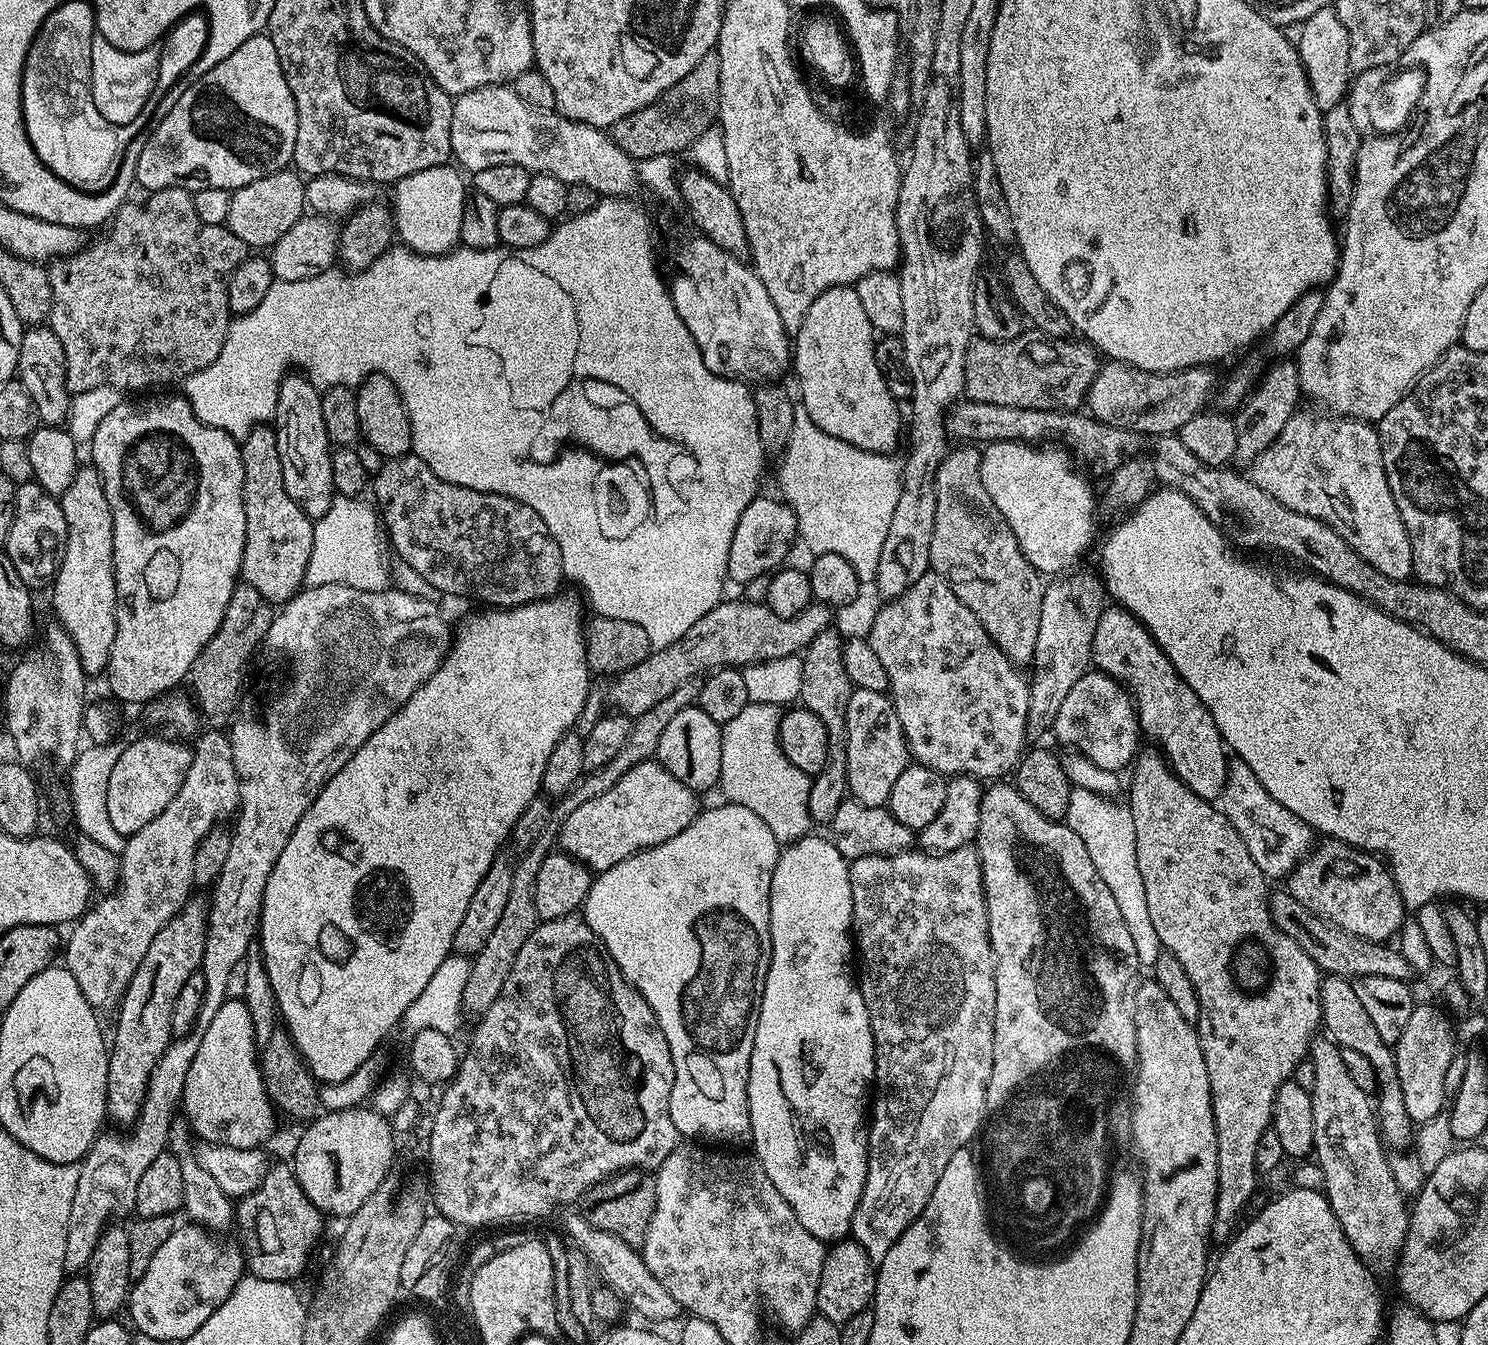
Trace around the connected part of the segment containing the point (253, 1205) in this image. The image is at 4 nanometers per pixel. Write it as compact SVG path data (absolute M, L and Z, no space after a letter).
M273 1163L260 1185L250 1195L239 1197L234 1208L234 1224L240 1227L247 1271L267 1280L295 1281L295 1276L303 1274L324 1232L324 1221L325 1214L316 1208L296 1180L293 1165Z

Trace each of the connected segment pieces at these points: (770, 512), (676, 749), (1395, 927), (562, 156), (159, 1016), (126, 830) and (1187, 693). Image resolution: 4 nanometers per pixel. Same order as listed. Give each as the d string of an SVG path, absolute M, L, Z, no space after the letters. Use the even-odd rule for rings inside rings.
M765 494L757 495L755 500L742 510L738 526L734 530L734 542L730 542L728 555L728 575L737 585L743 586L764 573L771 573L785 563L788 551L792 548L792 539L797 539L796 515L783 499L771 500ZM784 560L784 561L783 561Z
M698 706L678 710L678 714L670 718L662 739L658 741L655 759L691 792L703 794L711 788L715 789L722 774L721 727L718 722L714 722L714 718L710 718L710 714L706 714Z
M1328 838L1320 843L1313 847L1308 857L1292 871L1291 876L1287 877L1286 891L1306 910L1313 912L1326 923L1333 924L1334 927L1370 941L1391 941L1391 936L1395 937L1406 923L1404 899L1400 897L1391 871L1373 853L1363 852L1362 849L1344 844L1341 840Z
M497 86L494 88L479 88L478 90L470 90L466 94L455 97L452 106L452 121L450 122L450 142L452 143L452 154L455 163L461 169L467 170L469 173L476 173L478 170L486 170L486 166L498 166L499 164L517 164L523 168L527 168L529 172L535 174L537 172L545 172L551 176L556 176L563 184L581 184L582 186L590 186L590 190L594 190L601 197L619 196L621 198L632 194L635 188L638 188L638 168L632 157L627 156L615 142L612 141L611 135L607 131L595 128L589 124L579 124L573 120L567 120L565 116L561 116L559 112L553 110L538 110L534 106L526 106L526 102L522 102L522 98L518 98L518 94L514 94L511 87Z
M189 898L182 910L154 934L150 950L138 962L132 980L124 991L116 1016L116 1033L110 1036L106 1094L108 1095L107 1119L116 1126L131 1126L136 1123L142 1110L142 1102L148 1093L148 1083L153 1070L158 1066L162 1054L166 1054L172 1035L174 1002L186 986L186 978L200 971L202 954L206 950L208 937L207 899Z
M168 734L160 735L164 736L140 736L133 744L125 743L122 758L118 758L118 763L114 765L114 771L110 774L110 782L106 786L106 811L110 814L114 830L118 830L118 834L122 834L125 838L142 830L146 822L154 822L154 818L158 818L158 814L162 814L162 810L170 806L174 794L182 790L186 770L190 770L192 748L184 745L187 743L183 739L173 738Z
M1105 607L1098 618L1092 644L1091 663L1099 671L1113 676L1127 688L1128 695L1136 706L1136 721L1140 724L1141 733L1147 739L1149 736L1157 744L1153 745L1162 753L1176 777L1204 800L1219 801L1226 782L1230 756L1210 710L1206 710L1202 698L1198 698L1198 694L1194 694L1194 690L1190 690L1187 682L1180 677L1178 670L1174 670L1170 658L1166 658L1166 654L1158 646L1156 639L1148 633L1143 622L1134 618L1134 614L1130 614L1122 607L1111 607Z

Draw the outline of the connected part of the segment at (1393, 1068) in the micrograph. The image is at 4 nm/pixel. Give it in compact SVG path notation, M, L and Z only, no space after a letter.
M1325 975L1320 981L1320 1018L1322 1028L1341 1048L1355 1050L1362 1054L1374 1066L1376 1091L1374 1093L1374 1111L1380 1129L1381 1141L1392 1144L1411 1145L1414 1140L1414 1125L1408 1113L1408 1097L1402 1090L1398 1078L1396 1053L1393 1045L1388 1044L1378 1034L1374 1022L1366 1014L1358 994L1354 994L1354 983L1342 976Z

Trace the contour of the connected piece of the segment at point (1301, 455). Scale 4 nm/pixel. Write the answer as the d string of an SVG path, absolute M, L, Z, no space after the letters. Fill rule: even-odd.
M1296 411L1290 418L1290 422L1286 422L1286 430L1282 430L1282 434L1278 434L1276 441L1266 450L1262 450L1262 454L1258 454L1256 461L1250 465L1250 479L1258 486L1258 490L1266 490L1266 494L1270 494L1270 498L1278 498L1278 502L1282 502L1282 506L1290 506L1290 510L1298 510L1298 514L1313 516L1329 524L1338 534L1342 534L1342 538L1346 538L1346 542L1350 546L1354 546L1354 550L1358 550L1358 554L1362 554L1362 558L1366 558L1366 562L1370 562L1370 566L1382 570L1382 574L1386 574L1386 578L1409 579L1413 575L1412 547L1410 546L1410 538L1406 534L1406 526L1398 514L1398 506L1394 506L1394 494L1390 494L1390 486L1386 482L1386 470L1382 466L1382 446L1380 445L1379 431L1369 421L1355 420L1352 416L1339 414L1319 416L1316 412L1304 411Z

